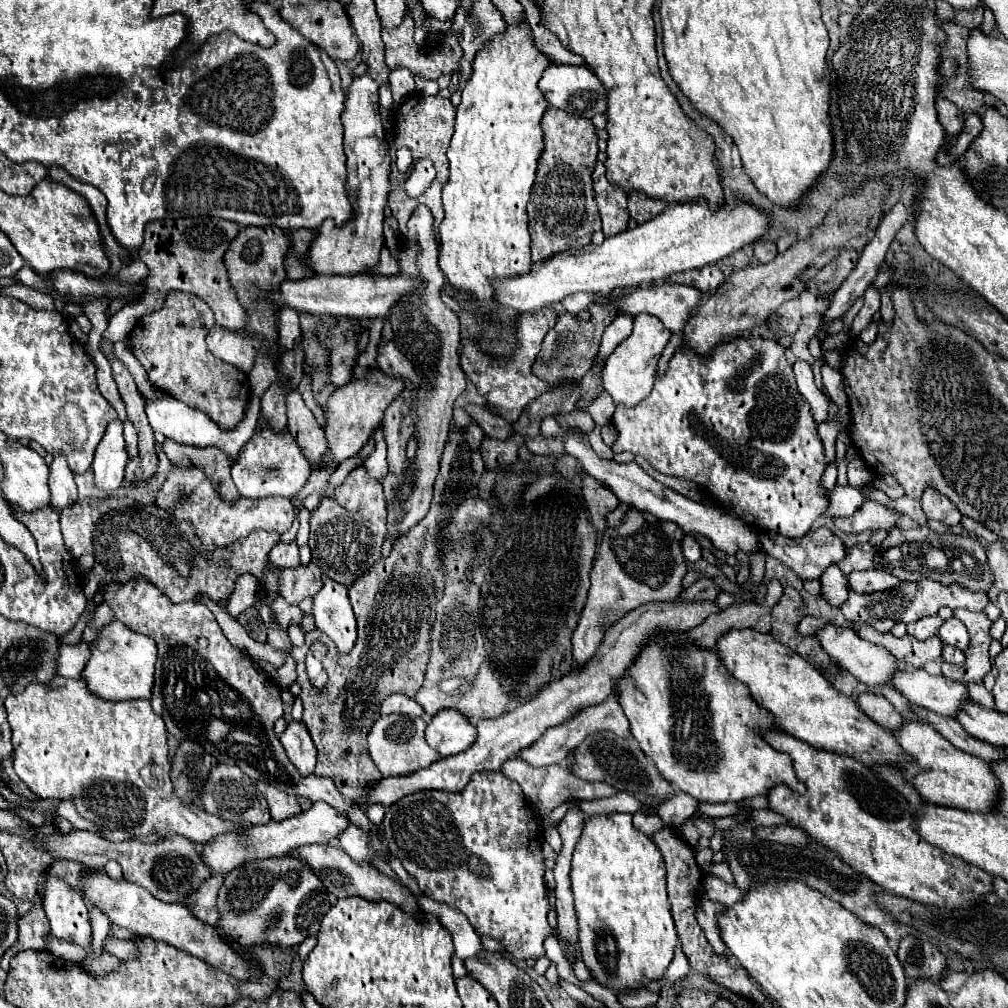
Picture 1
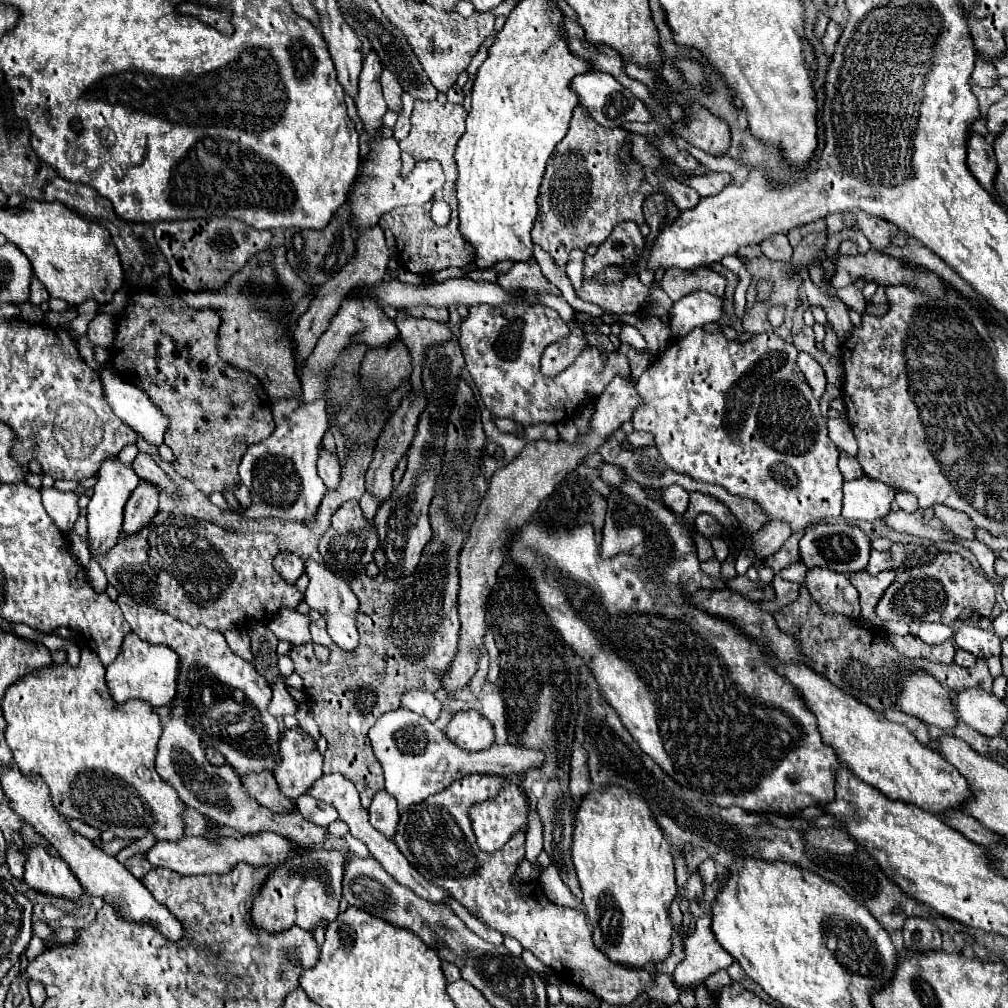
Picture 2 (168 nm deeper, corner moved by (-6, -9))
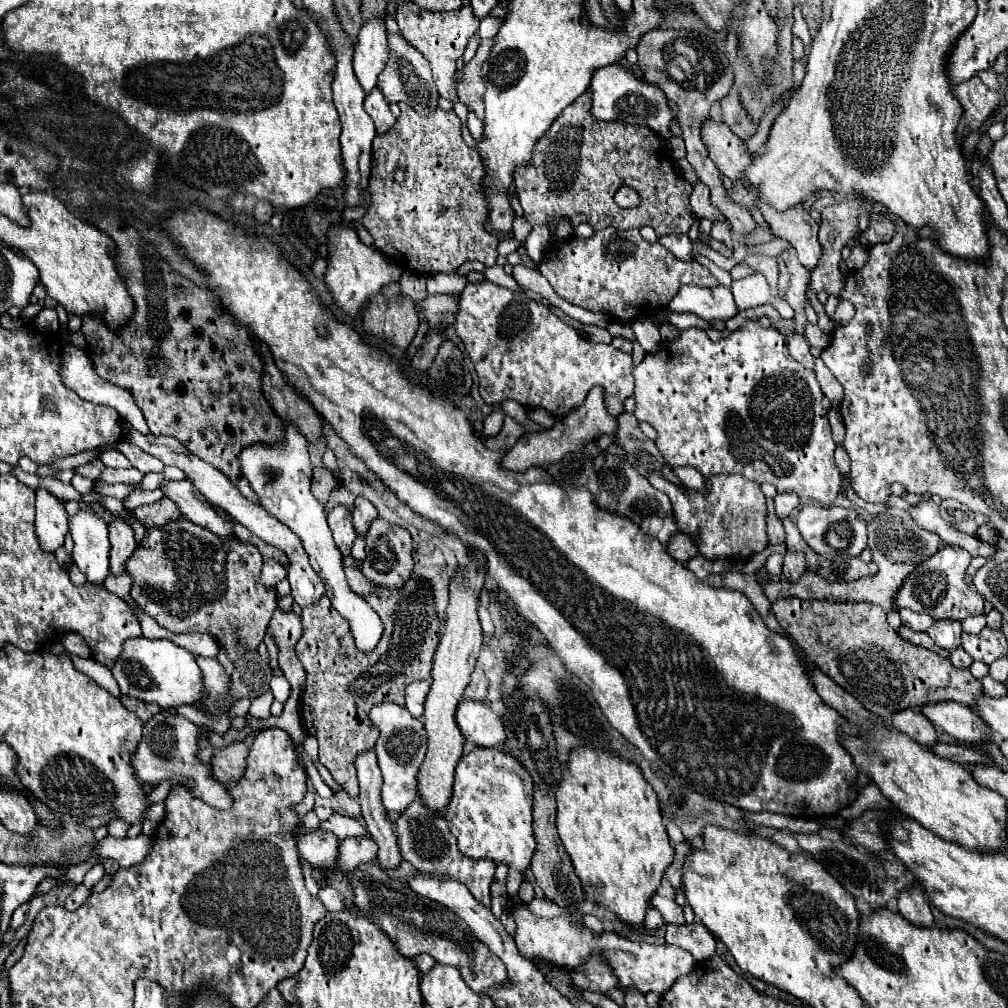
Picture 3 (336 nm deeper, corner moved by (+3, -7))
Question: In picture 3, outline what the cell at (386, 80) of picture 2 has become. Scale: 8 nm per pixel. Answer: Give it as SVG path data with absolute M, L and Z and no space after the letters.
M378 87L372 89L372 93L366 97L364 109L374 119L378 135L384 135L394 125L394 121L396 121L396 117L388 109L388 101L384 99L384 95L382 95L382 91Z

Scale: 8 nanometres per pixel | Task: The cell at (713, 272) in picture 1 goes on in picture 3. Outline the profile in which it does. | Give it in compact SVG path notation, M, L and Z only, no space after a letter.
M598 231L584 241L562 241L558 249L554 245L550 255L540 261L538 271L568 303L590 311L604 311L618 321L632 321L638 315L650 317L654 309L666 307L686 283L698 287L718 285L706 267L696 261L682 263L662 245L648 245L634 231Z

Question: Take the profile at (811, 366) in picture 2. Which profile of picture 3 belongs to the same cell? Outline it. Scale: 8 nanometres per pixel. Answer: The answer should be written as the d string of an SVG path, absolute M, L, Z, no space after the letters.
M794 335L788 339L788 349L790 349L790 355L800 363L804 365L806 369L812 369L814 367L814 357L810 355L810 347L806 343L806 339L802 335Z

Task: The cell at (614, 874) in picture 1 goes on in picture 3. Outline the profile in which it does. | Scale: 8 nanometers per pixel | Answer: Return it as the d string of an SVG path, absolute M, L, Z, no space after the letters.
M580 747L570 753L568 767L564 769L564 779L556 791L556 801L558 835L572 859L584 893L590 895L598 905L612 911L620 923L642 929L650 899L660 887L660 881L674 857L674 849L670 847L666 827L662 825L660 807L652 785L644 781L636 763L622 761L612 753Z

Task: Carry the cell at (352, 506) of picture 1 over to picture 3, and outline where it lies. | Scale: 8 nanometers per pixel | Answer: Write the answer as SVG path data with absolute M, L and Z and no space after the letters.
M336 505L328 513L328 525L332 529L334 543L340 549L342 557L350 557L350 549L352 549L352 543L356 539L356 531L352 525L352 511L344 505Z

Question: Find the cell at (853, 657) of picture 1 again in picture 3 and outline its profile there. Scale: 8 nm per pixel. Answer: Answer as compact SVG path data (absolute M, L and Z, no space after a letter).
M938 701L938 703L926 703L920 707L920 713L928 717L928 721L948 733L950 737L958 739L966 745L980 745L988 739L988 727L980 717L976 717L970 707L954 701Z

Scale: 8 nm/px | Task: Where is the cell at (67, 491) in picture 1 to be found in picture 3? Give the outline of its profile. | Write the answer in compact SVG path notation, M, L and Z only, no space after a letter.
M42 487L36 489L36 535L38 535L44 551L54 553L58 547L62 547L66 533L68 533L68 515L64 511L64 503L60 499L56 499L50 491L46 491Z

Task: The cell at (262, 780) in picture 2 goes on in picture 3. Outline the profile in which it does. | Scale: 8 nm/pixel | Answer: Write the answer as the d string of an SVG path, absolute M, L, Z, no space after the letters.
M234 741L226 749L220 749L214 753L214 761L212 761L214 777L220 783L232 785L240 781L240 777L244 775L244 767L246 767L248 747L250 745L244 741Z

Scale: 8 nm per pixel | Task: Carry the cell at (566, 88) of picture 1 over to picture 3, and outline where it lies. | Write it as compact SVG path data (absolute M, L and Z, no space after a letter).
M614 63L602 69L596 69L590 79L590 93L592 93L592 107L590 113L598 121L624 121L624 123L638 123L646 125L652 131L666 135L670 131L672 121L672 109L668 105L668 99L664 93L652 85L638 81L628 69L622 69L622 65Z

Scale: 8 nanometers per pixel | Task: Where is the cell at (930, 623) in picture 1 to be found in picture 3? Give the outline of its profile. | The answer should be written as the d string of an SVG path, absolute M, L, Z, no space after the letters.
M902 609L900 619L902 619L904 627L918 631L918 633L926 633L928 627L934 625L934 619L928 617L928 613L916 613L916 611L910 611L910 609Z

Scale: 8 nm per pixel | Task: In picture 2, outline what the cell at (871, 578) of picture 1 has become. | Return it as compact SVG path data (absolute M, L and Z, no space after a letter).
M863 569L863 571L853 573L853 577L849 575L849 579L855 585L855 589L859 591L859 597L861 597L861 615L865 619L869 619L873 625L879 625L879 619L875 615L875 607L877 607L881 595L885 593L885 589L893 583L895 571L881 571L877 575L869 575Z

